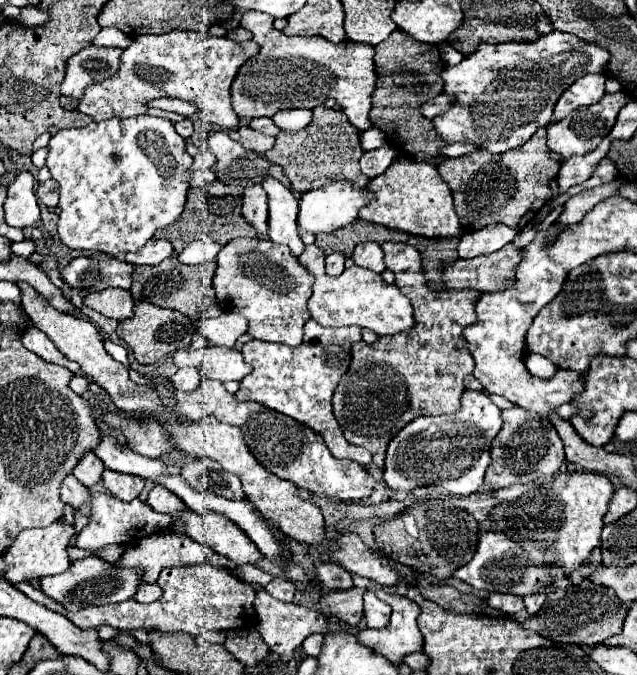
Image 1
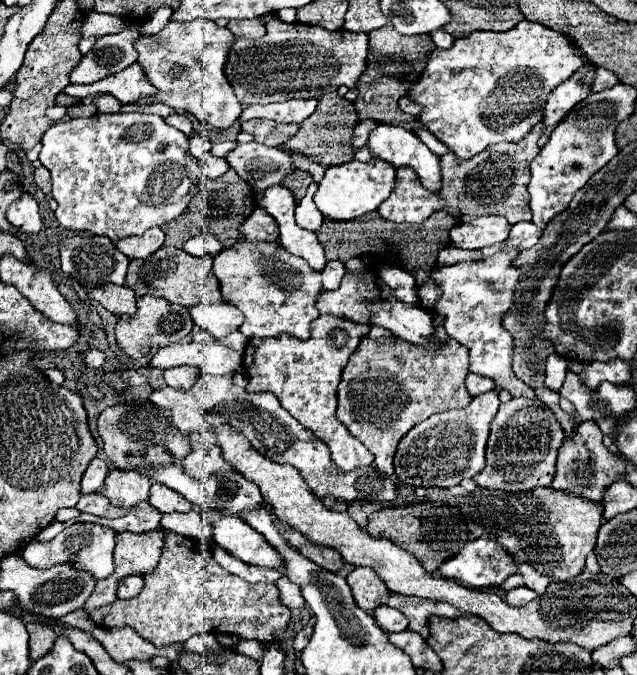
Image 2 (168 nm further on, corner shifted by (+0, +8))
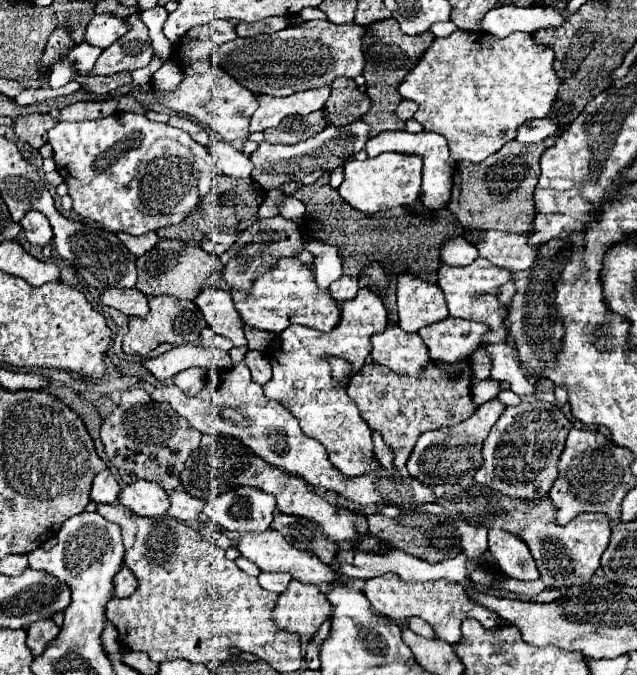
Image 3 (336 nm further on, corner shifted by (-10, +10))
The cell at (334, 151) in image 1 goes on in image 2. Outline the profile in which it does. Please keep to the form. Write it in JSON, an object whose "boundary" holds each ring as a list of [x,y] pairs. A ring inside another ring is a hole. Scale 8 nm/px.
{"boundary":[[[330,92],[330,94],[324,94],[322,98],[318,98],[316,112],[300,124],[298,132],[290,140],[286,140],[282,144],[282,148],[292,154],[308,156],[324,166],[346,164],[346,162],[354,160],[354,154],[356,154],[356,148],[352,148],[352,144],[350,144],[356,124],[358,124],[358,114],[356,114],[352,102],[346,100],[344,96],[338,96],[336,92]]]}

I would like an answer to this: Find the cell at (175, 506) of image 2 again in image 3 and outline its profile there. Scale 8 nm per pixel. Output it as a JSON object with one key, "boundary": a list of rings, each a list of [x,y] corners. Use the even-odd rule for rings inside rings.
{"boundary":[[[176,490],[174,494],[170,494],[170,508],[166,514],[188,522],[188,520],[196,520],[202,514],[202,508],[204,508],[202,500],[192,498],[184,490]]]}

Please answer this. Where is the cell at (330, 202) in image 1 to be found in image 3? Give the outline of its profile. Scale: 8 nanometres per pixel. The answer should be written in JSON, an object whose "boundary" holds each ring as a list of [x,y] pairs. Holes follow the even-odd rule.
{"boundary":[[[384,152],[364,162],[358,160],[348,162],[344,166],[344,182],[338,188],[338,192],[352,208],[366,214],[374,214],[380,210],[414,204],[420,198],[420,184],[422,184],[422,160],[418,156]]]}

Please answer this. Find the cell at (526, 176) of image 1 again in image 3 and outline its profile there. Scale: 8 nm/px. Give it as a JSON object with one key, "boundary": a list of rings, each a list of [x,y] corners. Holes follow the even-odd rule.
{"boundary":[[[506,142],[496,154],[470,168],[458,168],[448,208],[466,230],[504,230],[504,232],[530,232],[534,218],[532,192],[540,176],[540,156],[546,150],[542,142],[520,144]]]}

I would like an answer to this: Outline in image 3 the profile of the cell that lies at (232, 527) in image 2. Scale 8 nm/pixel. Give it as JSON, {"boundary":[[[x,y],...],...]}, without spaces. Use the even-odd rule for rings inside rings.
{"boundary":[[[276,530],[242,534],[242,538],[238,542],[238,550],[244,558],[252,560],[262,572],[288,572],[294,580],[298,580],[302,584],[314,584],[314,586],[342,582],[342,574],[338,574],[330,564],[324,564],[320,558],[316,558],[316,554],[290,546]]]}

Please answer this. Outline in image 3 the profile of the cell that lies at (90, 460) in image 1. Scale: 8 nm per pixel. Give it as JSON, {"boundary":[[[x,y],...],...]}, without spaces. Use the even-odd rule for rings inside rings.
{"boundary":[[[102,470],[94,482],[92,482],[92,490],[90,490],[90,500],[96,504],[114,504],[116,498],[120,494],[120,486],[114,480],[114,476],[110,474],[110,470]]]}

